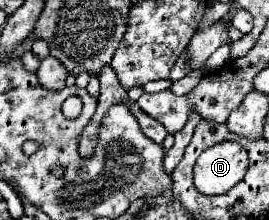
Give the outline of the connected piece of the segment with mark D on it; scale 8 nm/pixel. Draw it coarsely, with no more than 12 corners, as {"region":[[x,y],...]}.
{"region":[[235,141],[205,149],[195,187],[221,195],[247,173],[249,155]]}

